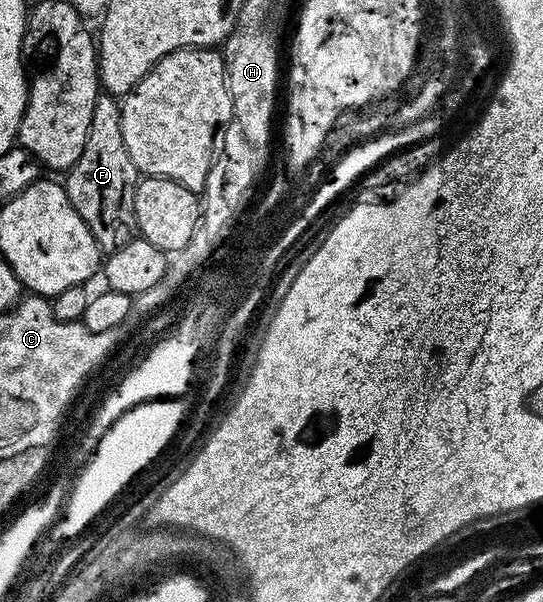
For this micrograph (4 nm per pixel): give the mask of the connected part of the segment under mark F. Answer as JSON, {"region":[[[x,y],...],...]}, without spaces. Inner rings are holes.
{"region":[[[99,94],[96,109],[92,109],[92,125],[88,125],[88,141],[80,161],[64,175],[64,186],[76,213],[88,225],[92,237],[103,252],[109,253],[128,245],[136,238],[134,194],[140,172],[132,165],[122,132],[122,105],[115,96]]]}

